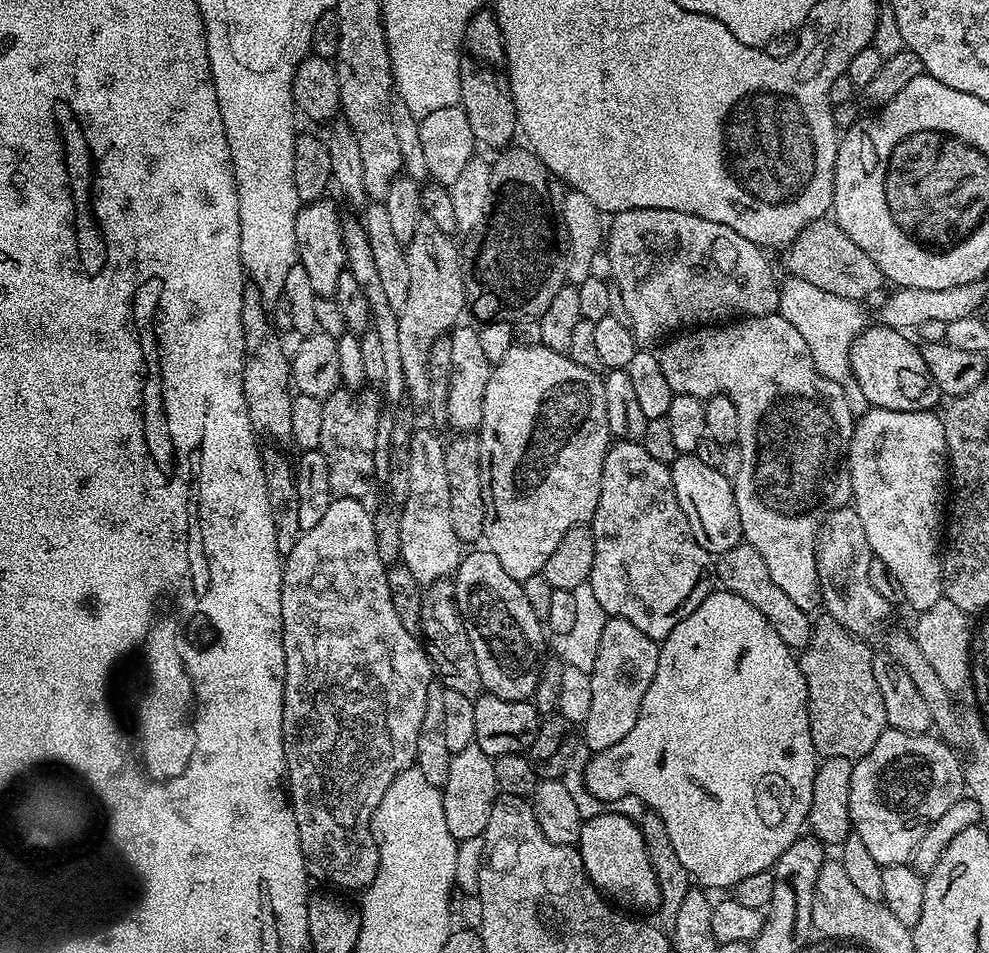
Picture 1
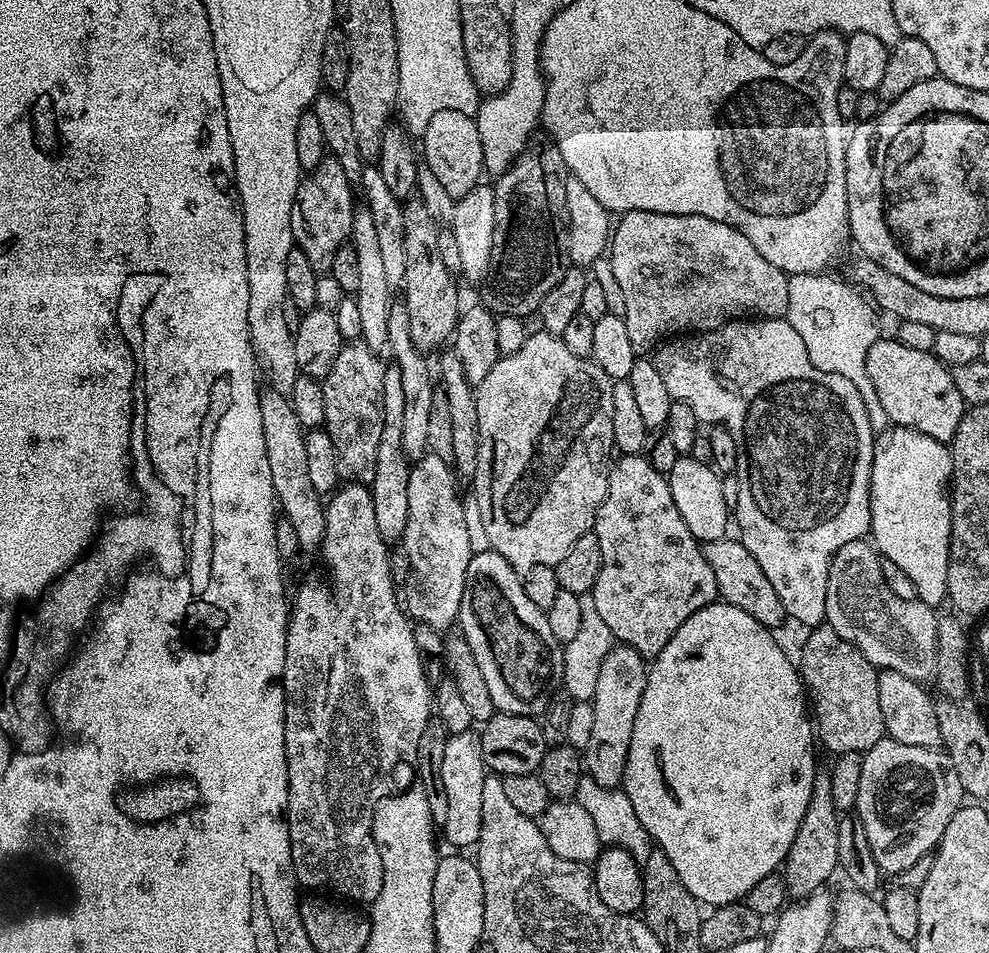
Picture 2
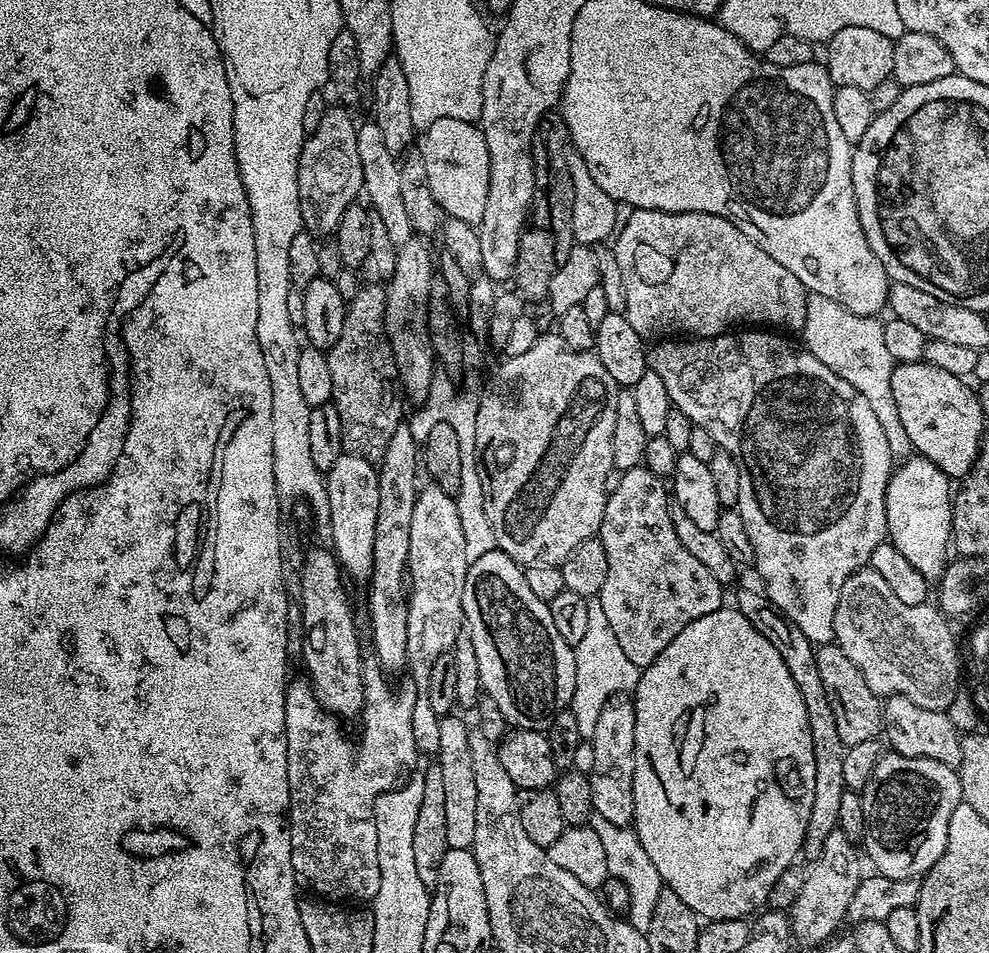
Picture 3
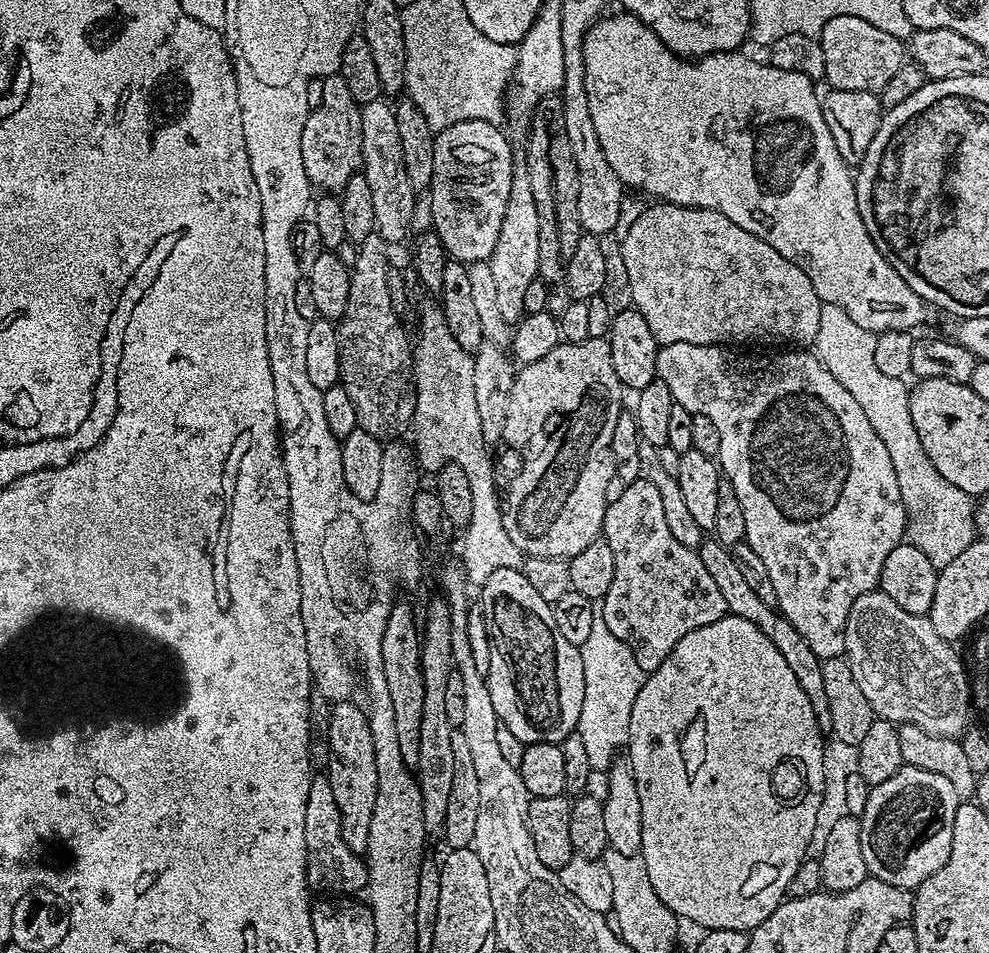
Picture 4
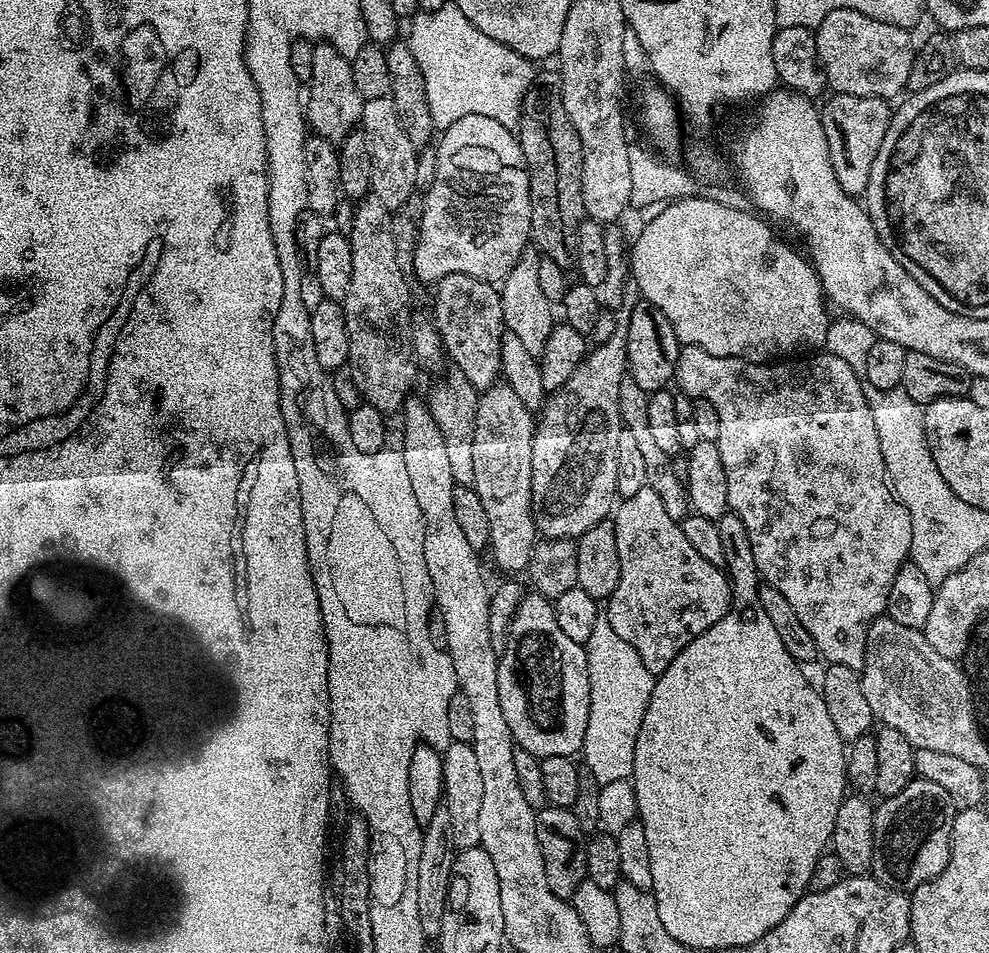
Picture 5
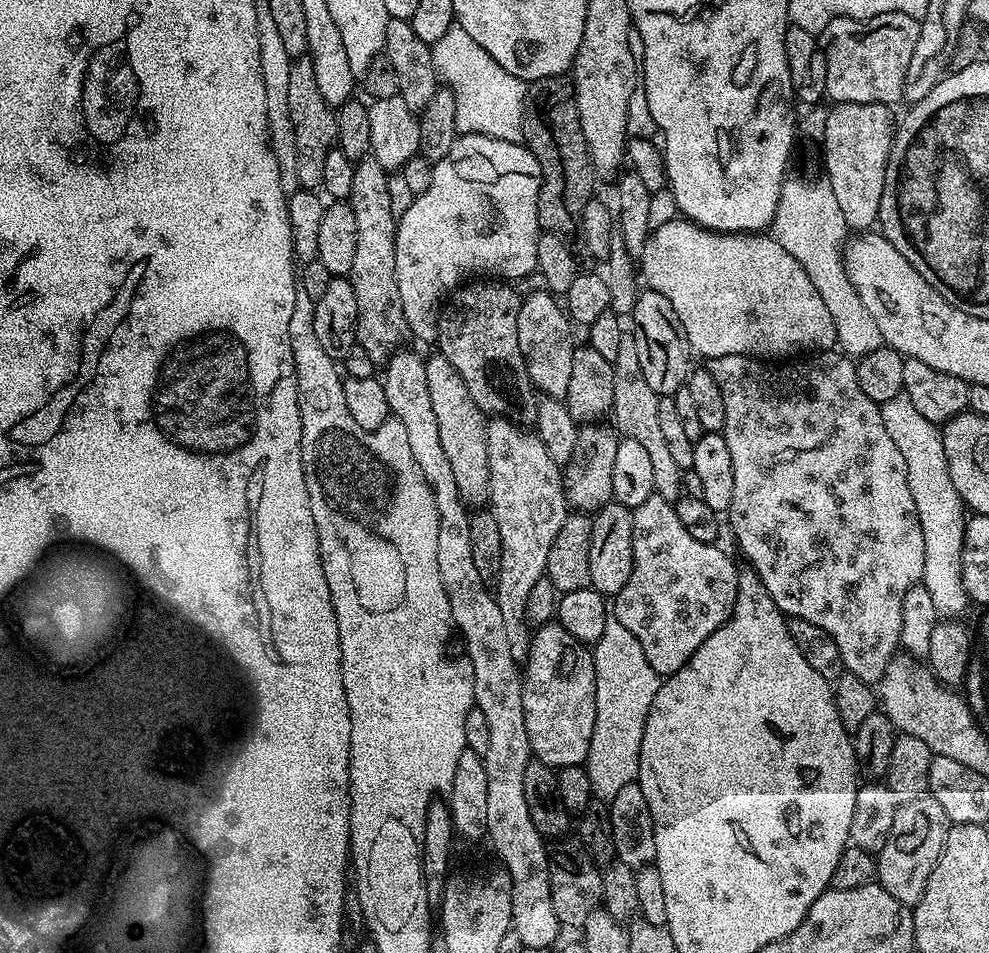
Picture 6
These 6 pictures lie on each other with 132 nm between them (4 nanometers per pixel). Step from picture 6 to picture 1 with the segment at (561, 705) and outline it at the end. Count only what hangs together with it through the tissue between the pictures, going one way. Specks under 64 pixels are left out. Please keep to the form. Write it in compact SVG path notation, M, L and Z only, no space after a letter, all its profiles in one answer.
M487 550L472 552L469 556L467 553L456 568L454 583L458 610L464 619L470 646L474 646L474 658L478 658L478 674L482 674L484 692L492 692L498 698L507 700L531 701L542 671L540 644L536 641L536 631L542 628L542 620L530 607L523 583L510 578L510 574L506 574L502 567L502 562L498 562L498 558L494 558L494 554Z

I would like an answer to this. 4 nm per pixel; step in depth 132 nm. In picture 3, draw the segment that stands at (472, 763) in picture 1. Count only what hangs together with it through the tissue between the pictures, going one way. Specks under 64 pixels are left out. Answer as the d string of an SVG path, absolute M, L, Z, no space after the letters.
M456 715L440 717L436 756L442 766L442 787L446 793L446 842L449 848L471 849L478 823L478 789L474 787L474 766L470 766L470 724Z

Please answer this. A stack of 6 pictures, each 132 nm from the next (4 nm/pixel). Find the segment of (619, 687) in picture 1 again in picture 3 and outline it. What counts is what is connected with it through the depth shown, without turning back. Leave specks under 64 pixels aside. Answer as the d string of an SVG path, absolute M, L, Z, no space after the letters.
M627 695L612 696L598 722L594 725L594 734L590 743L594 750L594 768L588 774L592 791L592 810L595 815L614 822L614 826L629 827L634 814L634 706Z

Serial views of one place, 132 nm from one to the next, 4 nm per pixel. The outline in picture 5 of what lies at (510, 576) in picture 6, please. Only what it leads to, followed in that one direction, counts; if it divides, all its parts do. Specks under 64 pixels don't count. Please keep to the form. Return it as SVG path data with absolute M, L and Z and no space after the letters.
M497 382L490 387L483 389L476 397L476 417L474 418L474 478L472 487L476 489L478 498L482 498L482 506L486 509L486 518L490 522L490 553L496 558L496 564L504 572L523 573L530 562L532 548L536 545L538 533L536 530L536 518L532 511L532 459L534 458L534 434L536 426L534 423L534 413L510 390L510 386L503 382Z

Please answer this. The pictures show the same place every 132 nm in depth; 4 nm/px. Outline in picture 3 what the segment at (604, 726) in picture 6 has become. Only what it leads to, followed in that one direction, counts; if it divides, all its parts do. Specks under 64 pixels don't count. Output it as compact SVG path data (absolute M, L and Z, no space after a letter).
M599 598L589 599L586 606L587 621L586 631L582 637L582 642L574 645L576 657L574 658L574 694L570 710L574 718L578 718L578 730L581 737L591 738L594 734L594 725L598 722L598 714L602 714L602 706L610 702L612 696L628 694L636 687L640 680L642 671L630 658L626 658L626 653L622 651L622 645L614 635L614 630L610 627L610 622L606 619L606 614L602 610L602 602Z

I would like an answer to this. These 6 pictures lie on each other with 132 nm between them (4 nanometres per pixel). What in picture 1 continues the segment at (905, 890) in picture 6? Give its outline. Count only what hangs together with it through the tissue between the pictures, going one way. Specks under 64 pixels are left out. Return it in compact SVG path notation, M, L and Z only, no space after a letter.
M885 728L874 742L870 754L855 761L850 774L850 818L854 835L862 838L866 850L874 862L885 864L907 864L912 859L918 842L954 802L958 802L966 792L964 769L961 757L956 757L951 747L932 734L910 734L897 728Z

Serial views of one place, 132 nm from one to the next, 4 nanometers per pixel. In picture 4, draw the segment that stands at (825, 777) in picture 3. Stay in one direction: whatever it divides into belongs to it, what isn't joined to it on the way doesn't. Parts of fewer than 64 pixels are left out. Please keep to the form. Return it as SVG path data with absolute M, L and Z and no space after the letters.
M705 538L701 540L698 551L702 558L702 566L706 566L710 579L718 585L729 613L738 618L746 618L746 622L754 622L758 630L762 630L762 634L766 634L766 638L770 638L770 642L778 646L778 654L782 654L790 670L794 670L794 678L798 678L798 686L806 690L806 698L810 698L810 706L814 706L818 726L822 730L831 729L830 702L826 702L826 689L822 683L822 662L814 654L814 650L810 650L810 642L806 642L806 638L802 638L802 634L798 634L798 630L794 630L794 626L790 626L788 619L773 605L762 602L762 598L758 598L754 590L750 590L749 584L743 578L742 566L738 566L738 562L733 558L732 548L729 545L715 538Z

